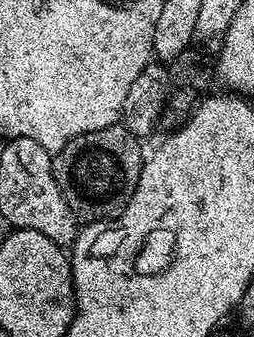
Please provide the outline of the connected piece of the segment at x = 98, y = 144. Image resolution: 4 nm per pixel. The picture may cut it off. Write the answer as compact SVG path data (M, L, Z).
M119 124L73 137L62 150L64 169L76 192L74 209L81 222L103 221L124 212L138 187L146 160L146 152L140 145L143 145L141 138Z

